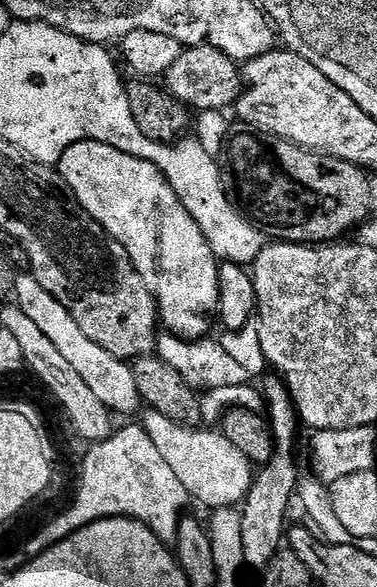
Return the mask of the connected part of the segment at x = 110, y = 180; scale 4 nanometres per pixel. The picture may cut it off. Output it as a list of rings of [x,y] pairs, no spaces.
[[[75,141],[74,147],[64,153],[63,164],[68,165],[68,173],[63,174],[63,179],[79,199],[80,206],[96,218],[96,222],[110,237],[122,243],[122,247],[126,247],[130,259],[144,276],[144,282],[150,287],[150,291],[155,293],[159,320],[163,324],[165,321],[169,325],[168,329],[182,338],[203,338],[208,333],[208,325],[200,313],[206,312],[211,305],[213,308],[218,297],[218,257],[199,223],[190,215],[160,166],[126,151],[118,151],[104,141]]]

